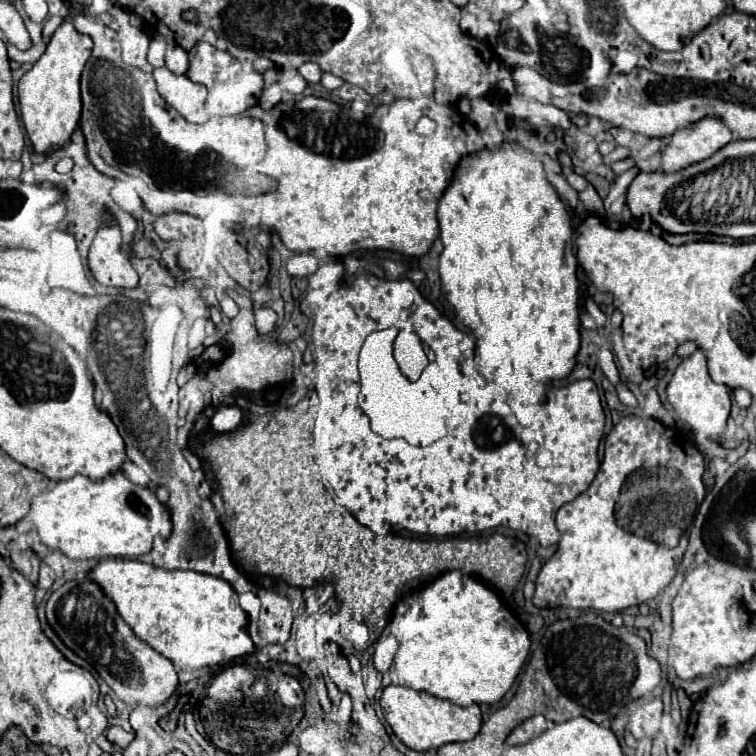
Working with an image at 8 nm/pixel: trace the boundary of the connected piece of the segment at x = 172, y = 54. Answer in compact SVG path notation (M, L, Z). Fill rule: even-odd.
M173 45L165 53L165 67L173 71L173 75L183 75L187 69L187 57L189 55L179 45Z

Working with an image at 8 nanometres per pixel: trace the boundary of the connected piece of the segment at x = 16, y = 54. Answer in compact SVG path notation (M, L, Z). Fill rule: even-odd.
M29 19L29 25L27 25L27 31L31 35L31 45L27 49L19 49L11 43L7 43L9 47L9 57L17 63L33 63L37 57L39 57L39 39L37 39L37 25L33 25L33 21Z

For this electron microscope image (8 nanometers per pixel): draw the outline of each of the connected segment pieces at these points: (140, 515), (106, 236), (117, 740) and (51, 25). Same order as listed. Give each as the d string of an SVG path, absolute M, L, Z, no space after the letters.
M121 471L109 473L101 481L93 481L87 475L75 475L73 479L59 481L53 489L39 493L33 499L31 521L35 523L39 537L45 545L61 549L71 559L101 559L101 557L141 557L153 549L153 541L157 537L167 539L173 531L173 517L169 505L163 503L147 485L133 483Z
M117 221L101 225L89 251L89 267L105 287L135 289L139 285L139 275L131 267L127 255L119 251L121 243L123 233Z
M115 725L115 727L109 727L109 729L107 729L107 737L109 737L109 741L111 741L113 745L117 745L119 749L127 747L127 743L133 739L133 735L131 735L129 731L121 729L119 725Z
M59 13L59 15L55 15L55 17L49 17L49 19L43 21L43 33L41 33L43 41L47 41L47 39L51 37L51 33L55 31L55 27L61 23L61 17L63 17L63 13Z

